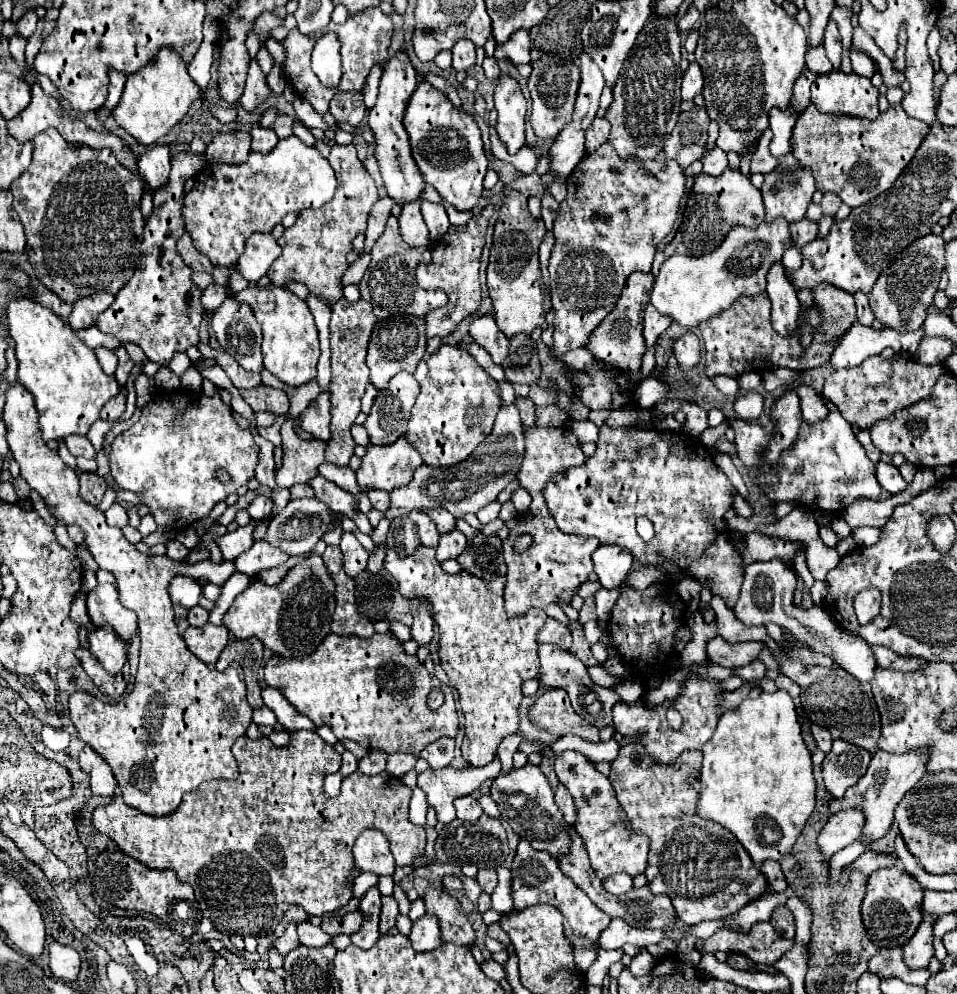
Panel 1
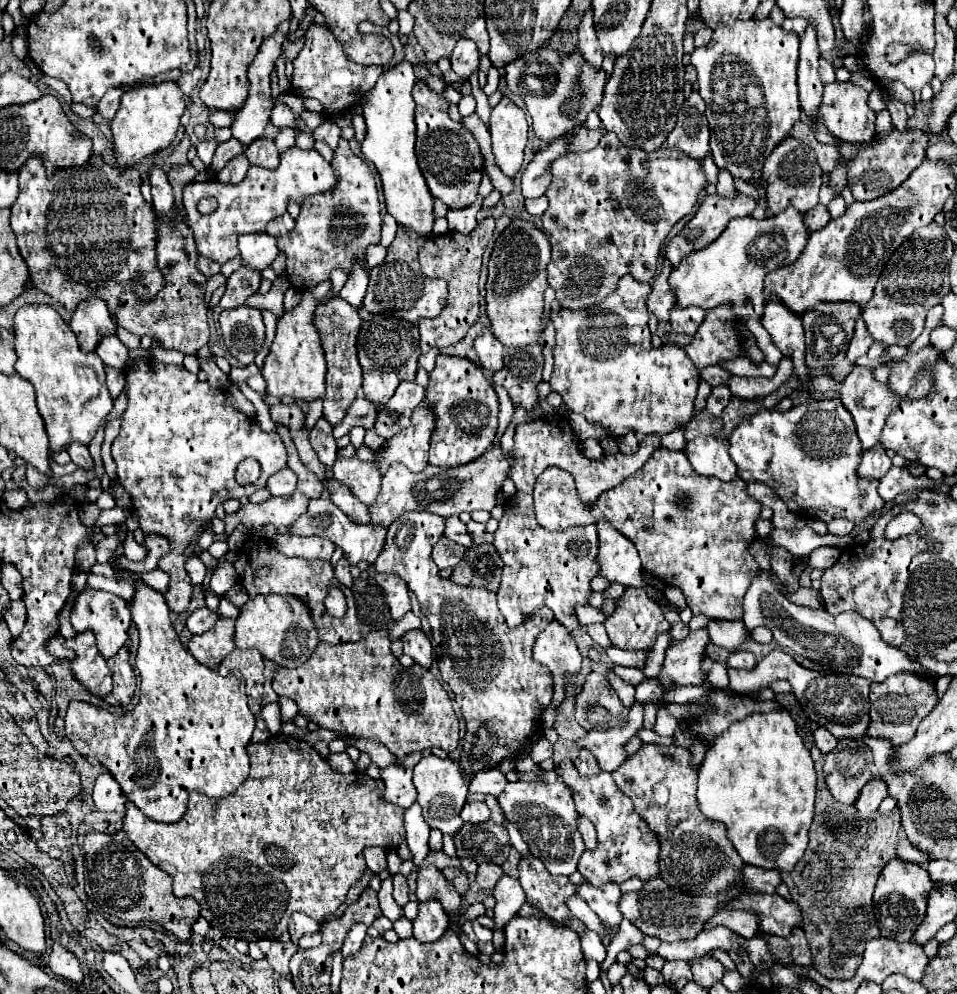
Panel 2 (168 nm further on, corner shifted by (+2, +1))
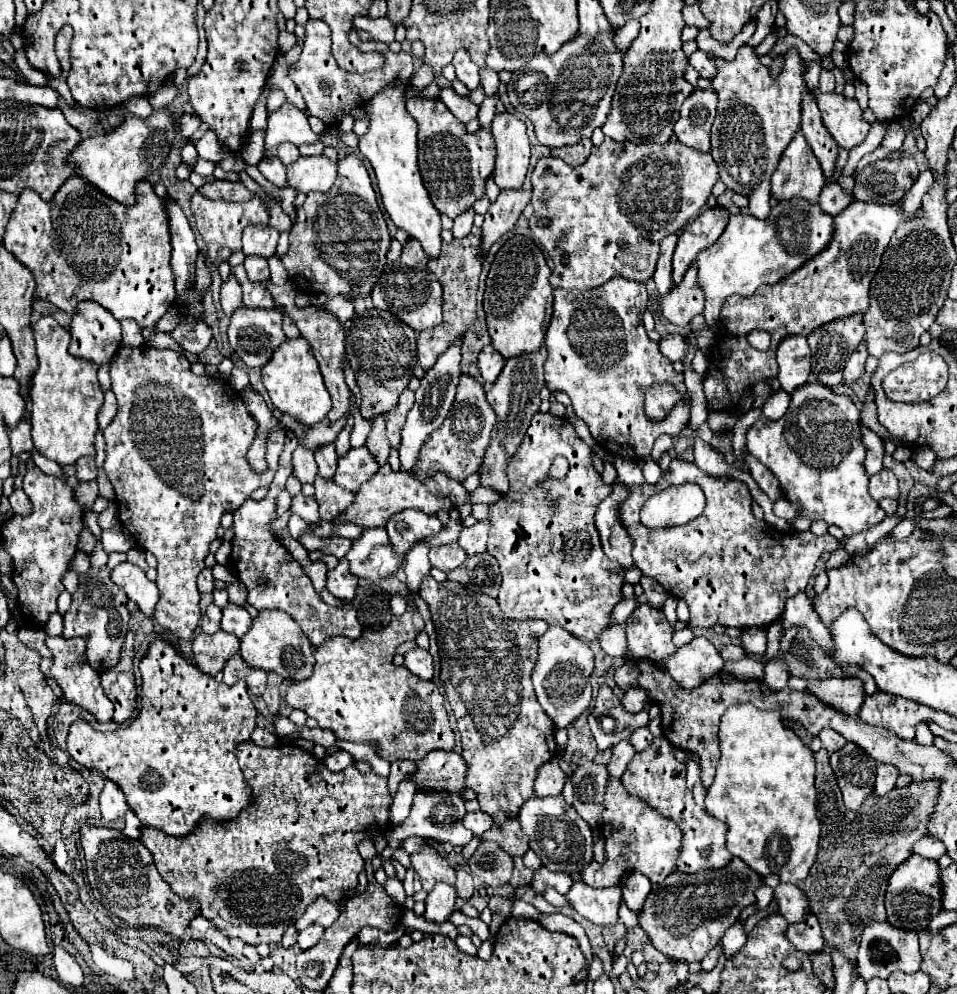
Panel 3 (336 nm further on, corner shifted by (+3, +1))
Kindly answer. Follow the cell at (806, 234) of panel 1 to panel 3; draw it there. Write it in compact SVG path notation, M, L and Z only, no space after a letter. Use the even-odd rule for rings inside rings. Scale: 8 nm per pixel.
M834 181L834 183L826 183L822 193L820 193L820 199L818 199L818 207L822 213L826 215L838 215L840 211L844 211L850 203L850 195L844 193L844 189Z

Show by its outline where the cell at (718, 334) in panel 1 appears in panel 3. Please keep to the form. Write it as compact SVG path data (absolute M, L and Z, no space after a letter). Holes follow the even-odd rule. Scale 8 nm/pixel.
M664 333L660 339L660 349L670 361L682 361L688 355L688 341L684 335Z

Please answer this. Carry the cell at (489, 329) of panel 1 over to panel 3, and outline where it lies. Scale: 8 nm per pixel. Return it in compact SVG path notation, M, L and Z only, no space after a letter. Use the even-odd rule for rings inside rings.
M486 345L478 355L478 367L480 367L480 373L486 383L496 381L504 363L506 363L506 359L502 359L502 355L498 355L498 351L494 351L492 345Z

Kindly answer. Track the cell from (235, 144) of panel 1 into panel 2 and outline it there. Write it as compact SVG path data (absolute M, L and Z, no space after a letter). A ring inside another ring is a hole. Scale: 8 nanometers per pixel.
M243 155L235 157L225 165L223 171L217 173L217 179L219 179L219 183L241 183L245 179L247 169L249 169L247 159Z

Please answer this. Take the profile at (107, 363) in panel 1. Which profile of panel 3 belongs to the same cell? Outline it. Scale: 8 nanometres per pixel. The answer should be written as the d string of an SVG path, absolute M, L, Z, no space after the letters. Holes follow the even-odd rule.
M108 389L106 391L106 401L104 401L104 405L102 405L100 413L98 413L98 425L100 425L100 429L104 429L116 417L116 411L118 411L118 407L116 407L116 395L112 393L112 389Z

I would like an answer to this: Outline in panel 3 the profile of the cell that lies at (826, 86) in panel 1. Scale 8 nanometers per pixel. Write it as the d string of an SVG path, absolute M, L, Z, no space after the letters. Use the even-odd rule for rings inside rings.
M818 93L816 99L824 127L836 143L842 143L842 149L852 149L864 141L870 123L862 117L856 99L848 99L842 93Z

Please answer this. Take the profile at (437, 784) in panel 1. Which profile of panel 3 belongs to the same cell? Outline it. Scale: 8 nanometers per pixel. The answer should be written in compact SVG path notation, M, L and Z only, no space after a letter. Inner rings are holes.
M418 791L414 793L414 805L410 815L406 817L406 821L402 825L396 825L390 835L388 835L388 847L382 853L381 867L384 861L390 859L394 853L394 847L402 841L408 839L410 835L418 835L418 837L428 837L428 839L436 839L440 843L450 843L454 847L464 847L466 843L470 843L470 839L474 837L472 831L468 831L462 825L462 817L464 817L466 809L464 809L464 797L462 793L434 793L434 791Z

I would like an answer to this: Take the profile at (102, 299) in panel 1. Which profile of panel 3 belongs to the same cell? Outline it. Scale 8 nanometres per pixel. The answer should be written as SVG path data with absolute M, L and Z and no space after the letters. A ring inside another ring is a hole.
M80 303L70 323L72 343L70 353L94 361L96 365L108 363L120 347L120 323L98 303Z

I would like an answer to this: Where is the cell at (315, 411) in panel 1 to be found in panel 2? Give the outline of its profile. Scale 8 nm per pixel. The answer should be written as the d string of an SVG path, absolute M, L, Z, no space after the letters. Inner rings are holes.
M319 419L317 425L313 427L313 431L309 433L311 447L315 449L319 461L323 465L327 465L327 467L331 467L335 463L335 459L337 459L337 445L335 445L331 429L333 427L325 419Z

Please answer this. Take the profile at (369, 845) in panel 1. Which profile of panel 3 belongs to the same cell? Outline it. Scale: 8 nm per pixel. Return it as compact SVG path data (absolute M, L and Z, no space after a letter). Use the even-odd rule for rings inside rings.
M364 839L362 843L358 843L358 851L360 851L364 861L372 861L376 857L376 847L374 847L374 843L370 839Z

